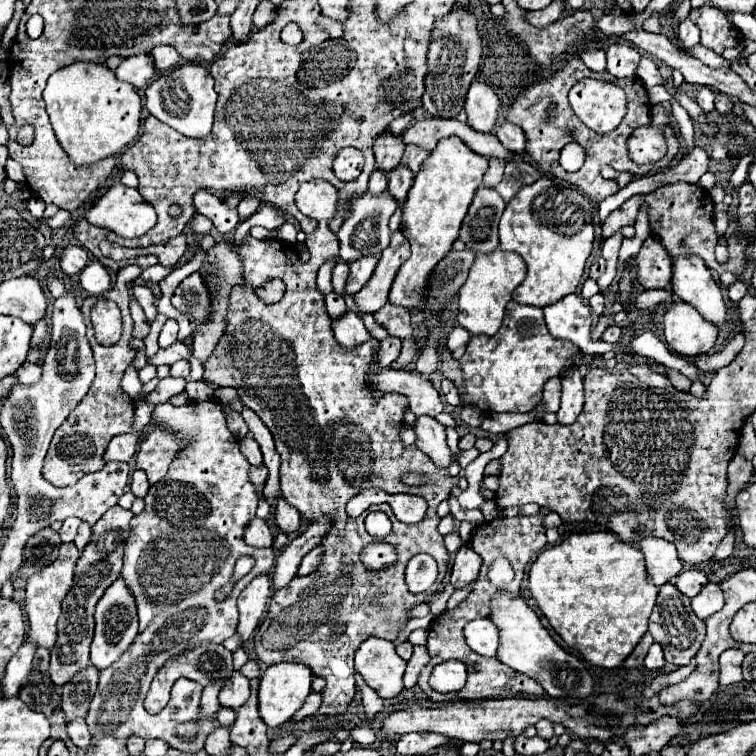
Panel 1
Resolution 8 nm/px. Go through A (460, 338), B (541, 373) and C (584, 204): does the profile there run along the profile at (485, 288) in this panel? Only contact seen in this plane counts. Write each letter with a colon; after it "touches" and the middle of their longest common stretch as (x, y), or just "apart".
A: touches (465, 329)
B: touches (500, 325)
C: touches (523, 261)

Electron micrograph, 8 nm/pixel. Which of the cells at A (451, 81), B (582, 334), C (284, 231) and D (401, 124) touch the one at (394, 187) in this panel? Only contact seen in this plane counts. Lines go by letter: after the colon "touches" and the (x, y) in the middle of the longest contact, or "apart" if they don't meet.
A: apart
B: apart
C: apart
D: apart

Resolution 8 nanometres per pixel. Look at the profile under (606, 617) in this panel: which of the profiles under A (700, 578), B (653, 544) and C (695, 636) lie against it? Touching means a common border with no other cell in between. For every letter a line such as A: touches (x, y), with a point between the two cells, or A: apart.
A: apart
B: touches (645, 566)
C: touches (653, 608)

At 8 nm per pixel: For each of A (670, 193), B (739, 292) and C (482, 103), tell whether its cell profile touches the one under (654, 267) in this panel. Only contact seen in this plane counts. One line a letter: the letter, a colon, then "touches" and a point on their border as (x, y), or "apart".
A: touches (661, 244)
B: apart
C: apart

